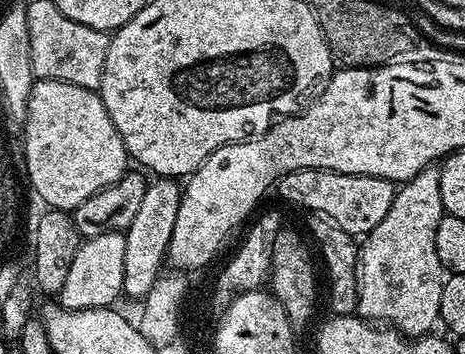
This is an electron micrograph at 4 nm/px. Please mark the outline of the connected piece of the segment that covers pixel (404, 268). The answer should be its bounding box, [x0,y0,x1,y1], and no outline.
[357,167,446,338]

